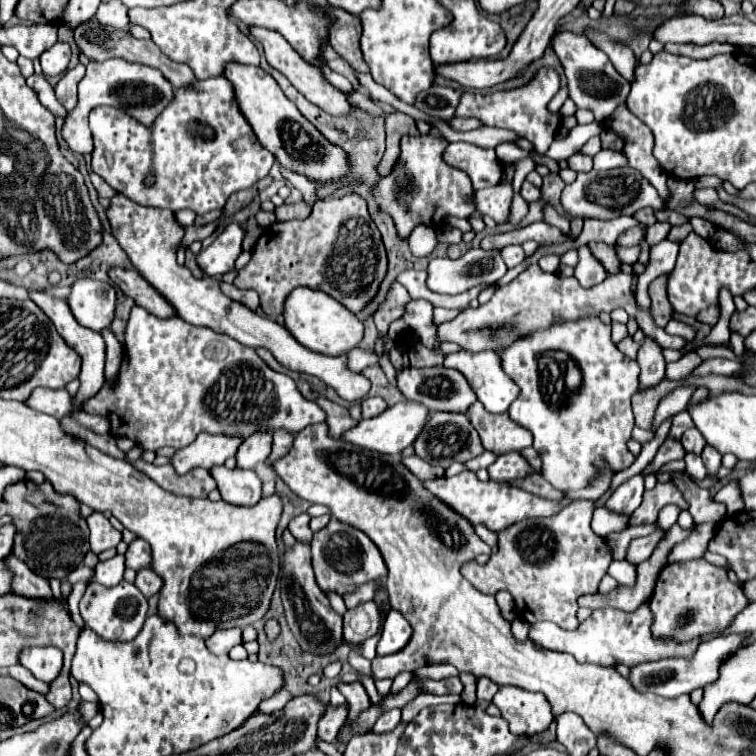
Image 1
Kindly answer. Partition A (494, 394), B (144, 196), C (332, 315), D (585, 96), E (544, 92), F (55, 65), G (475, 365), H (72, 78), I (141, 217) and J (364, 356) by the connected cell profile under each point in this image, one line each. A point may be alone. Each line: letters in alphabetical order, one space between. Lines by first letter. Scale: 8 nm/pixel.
A G
B
C
D
E
F
H
I
J

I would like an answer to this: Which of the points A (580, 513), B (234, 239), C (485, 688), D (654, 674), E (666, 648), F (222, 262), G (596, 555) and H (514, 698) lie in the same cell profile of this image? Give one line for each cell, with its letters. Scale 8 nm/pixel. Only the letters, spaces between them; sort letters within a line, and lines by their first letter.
A G
B F
C
D
E
H

